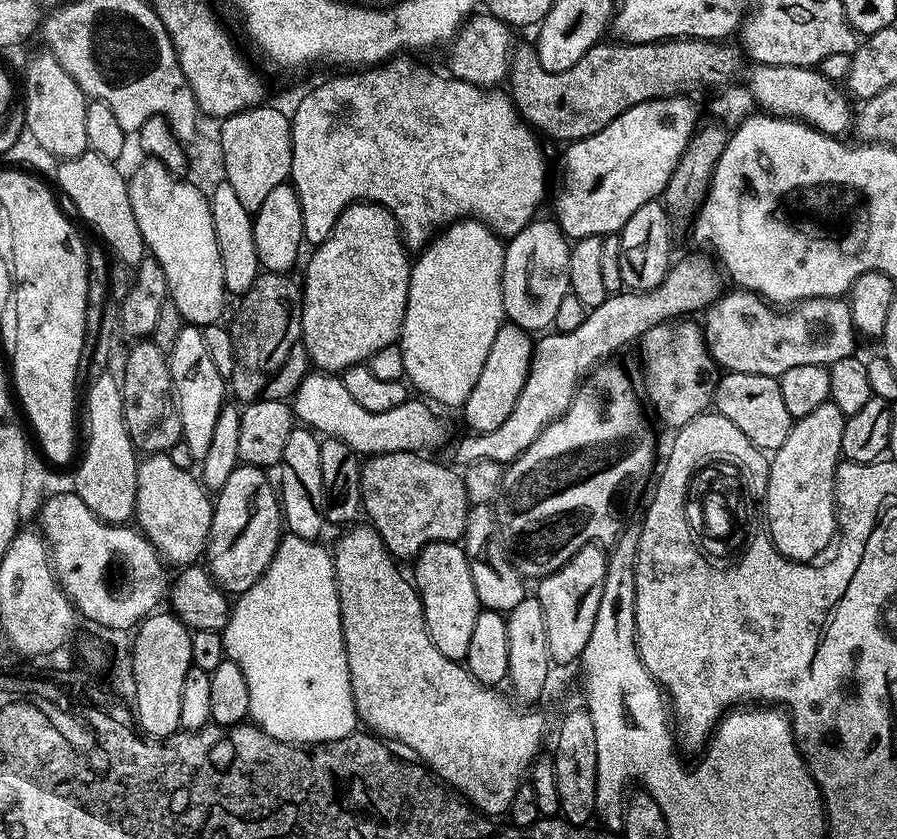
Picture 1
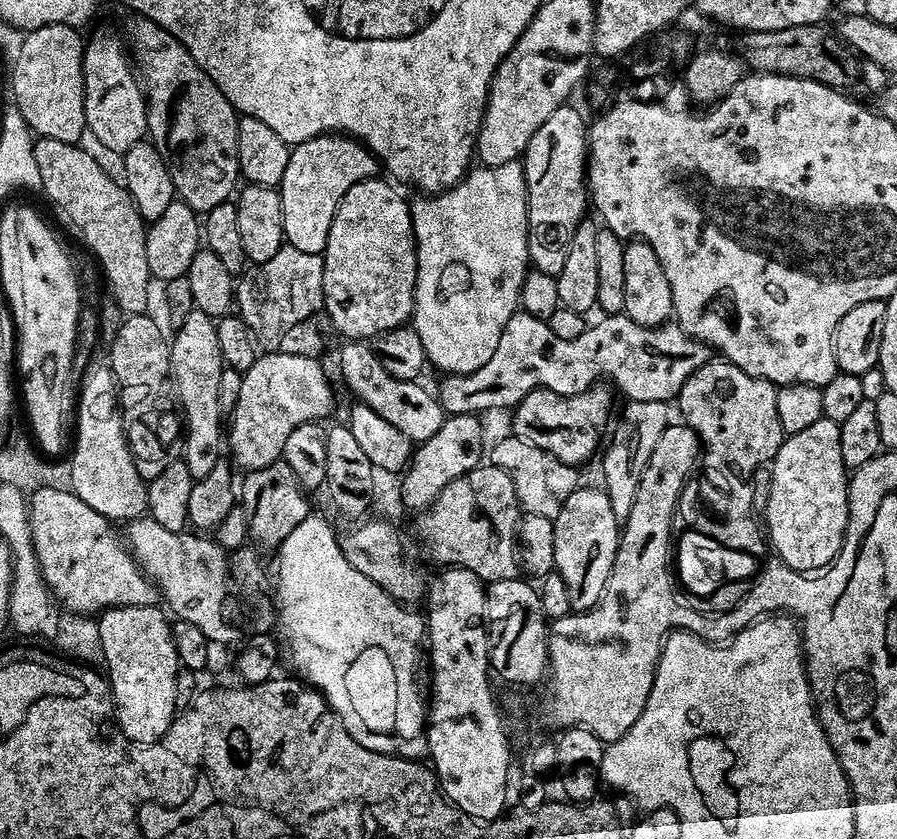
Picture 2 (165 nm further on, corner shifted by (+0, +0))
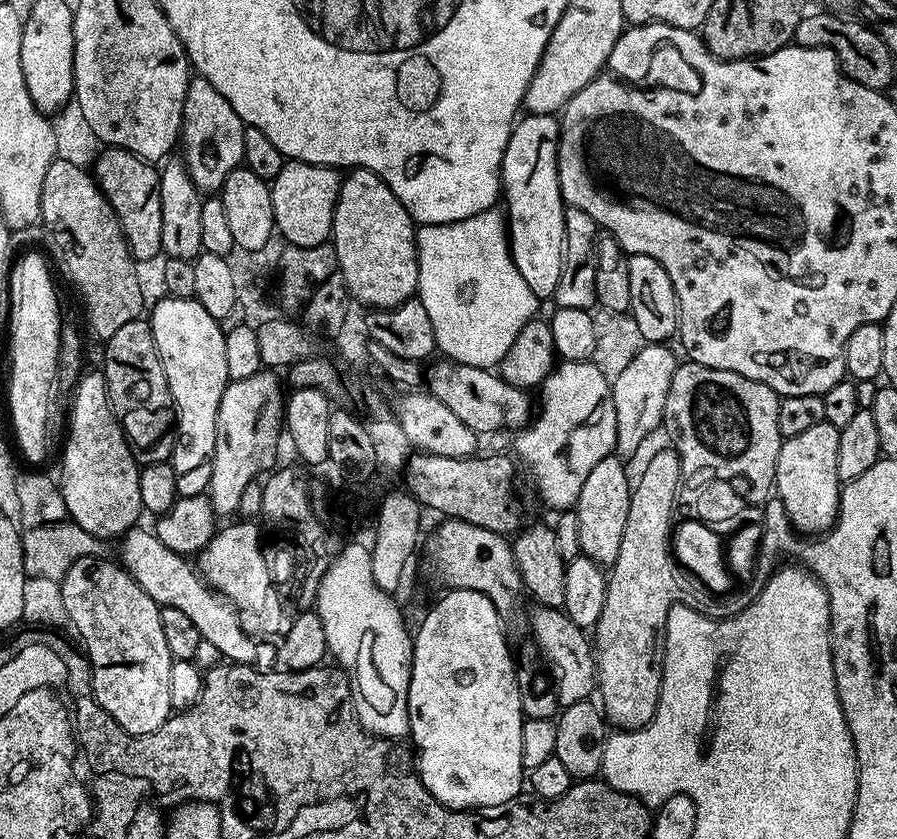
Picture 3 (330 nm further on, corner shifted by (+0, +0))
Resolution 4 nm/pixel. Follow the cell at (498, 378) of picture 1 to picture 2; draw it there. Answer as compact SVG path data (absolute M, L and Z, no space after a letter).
M448 416L438 434L434 438L423 441L413 451L412 458L408 462L408 467L402 473L404 481L400 484L400 500L408 508L413 508L413 513L419 514L428 508L438 498L438 494L450 482L462 478L470 470L481 467L484 456L484 428L480 425L481 417L474 416Z

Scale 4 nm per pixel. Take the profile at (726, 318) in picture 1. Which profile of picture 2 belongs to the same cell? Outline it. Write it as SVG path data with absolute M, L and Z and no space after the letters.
M517 310L506 322L490 359L465 376L453 372L441 375L434 395L448 416L474 416L491 408L511 410L535 388L567 396L582 394L599 381L599 376L609 376L628 400L672 402L679 397L686 378L709 363L708 345L687 336L676 322L647 328L623 314L600 319L593 328L585 327L578 338L567 340L550 330L547 319Z

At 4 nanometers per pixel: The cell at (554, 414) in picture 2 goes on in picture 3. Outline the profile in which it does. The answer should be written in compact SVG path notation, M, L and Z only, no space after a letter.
M447 358L439 359L433 359L427 365L427 391L431 392L434 398L438 398L442 406L447 406L459 420L466 422L470 430L484 434L484 432L500 432L503 428L523 430L529 427L533 419L532 400L525 389L515 388L513 384L506 382L503 376L487 368L453 364Z

